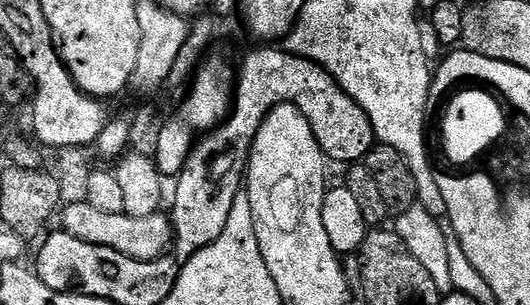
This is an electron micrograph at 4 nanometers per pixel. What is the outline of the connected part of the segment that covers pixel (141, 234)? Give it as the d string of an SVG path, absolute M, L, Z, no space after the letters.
M87 200L65 205L63 233L84 240L86 244L98 244L102 248L114 248L122 256L130 256L134 260L155 262L169 253L173 245L172 219L167 213L157 212L150 216L130 216L118 212L102 212L94 208Z

